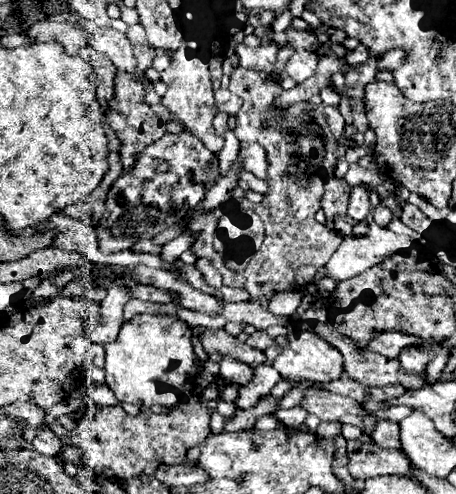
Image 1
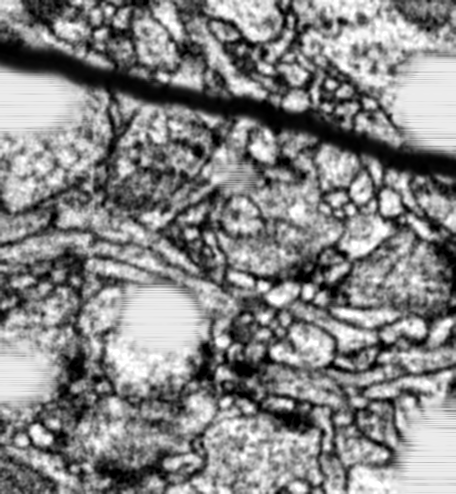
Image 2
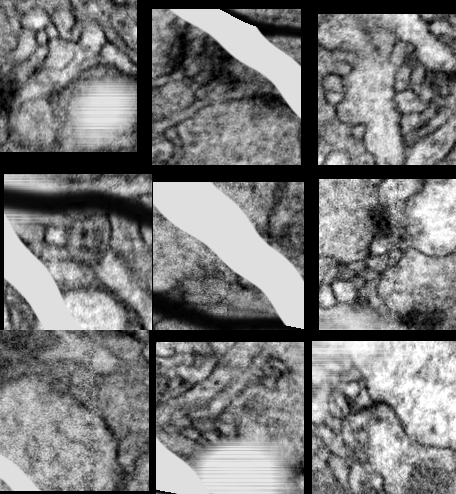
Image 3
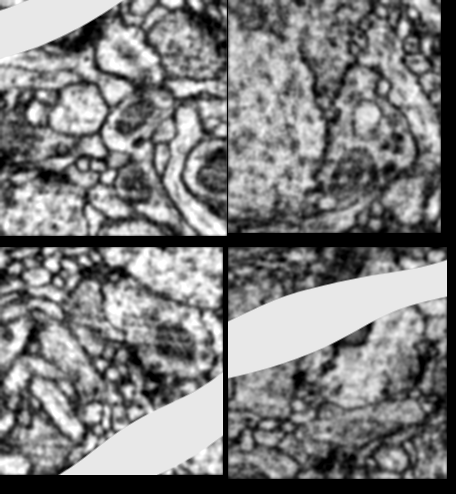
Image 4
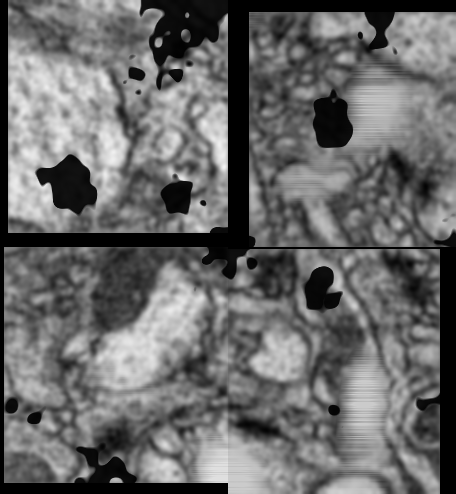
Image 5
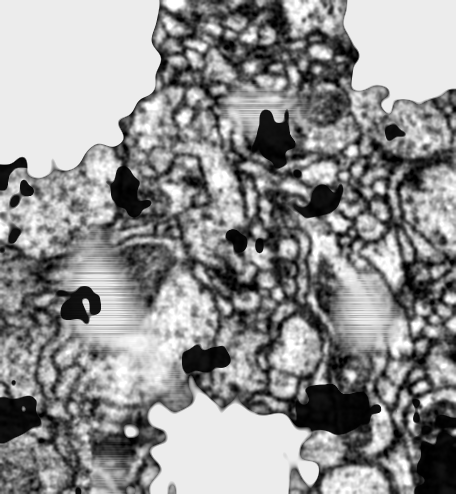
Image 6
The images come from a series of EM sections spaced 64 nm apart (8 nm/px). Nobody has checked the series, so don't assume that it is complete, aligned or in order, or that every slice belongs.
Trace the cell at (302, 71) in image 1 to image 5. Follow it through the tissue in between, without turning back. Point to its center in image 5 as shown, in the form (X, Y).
(304, 93)

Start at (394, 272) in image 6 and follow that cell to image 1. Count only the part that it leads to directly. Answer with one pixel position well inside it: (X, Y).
(383, 215)

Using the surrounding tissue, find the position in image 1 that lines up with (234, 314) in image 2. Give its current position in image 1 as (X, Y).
(228, 324)

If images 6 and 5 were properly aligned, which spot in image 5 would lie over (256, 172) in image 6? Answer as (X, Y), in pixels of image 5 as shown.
(283, 180)

